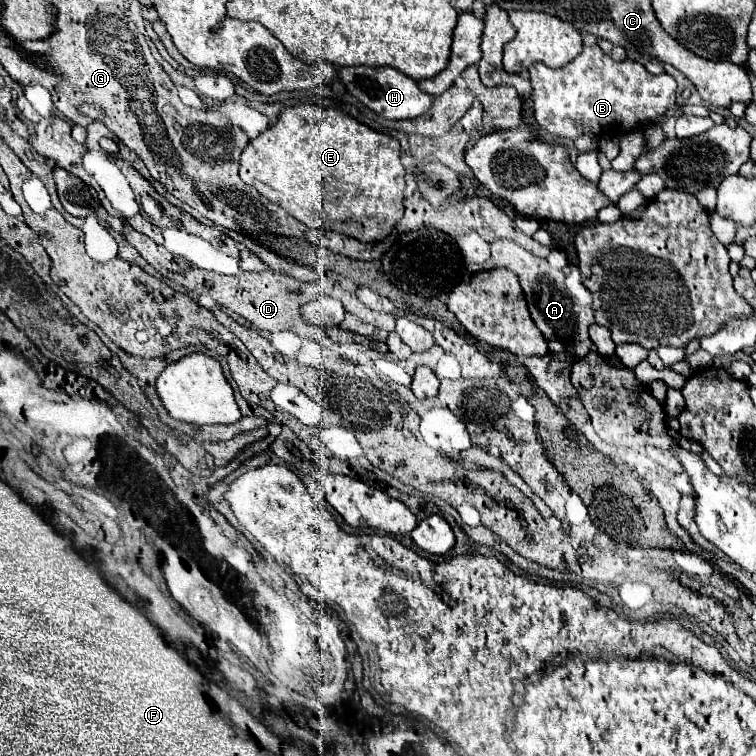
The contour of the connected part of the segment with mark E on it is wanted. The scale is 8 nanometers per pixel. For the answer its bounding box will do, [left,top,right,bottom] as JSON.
[239,104,405,244]

